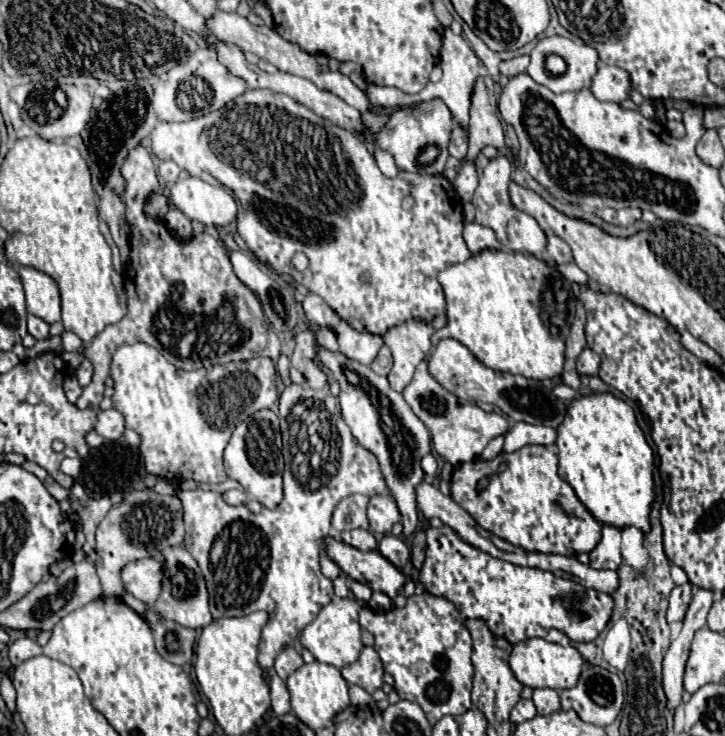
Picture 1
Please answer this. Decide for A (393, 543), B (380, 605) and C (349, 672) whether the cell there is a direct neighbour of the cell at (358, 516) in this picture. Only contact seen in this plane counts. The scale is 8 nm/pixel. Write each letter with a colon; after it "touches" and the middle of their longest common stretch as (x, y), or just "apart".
A: apart
B: apart
C: apart

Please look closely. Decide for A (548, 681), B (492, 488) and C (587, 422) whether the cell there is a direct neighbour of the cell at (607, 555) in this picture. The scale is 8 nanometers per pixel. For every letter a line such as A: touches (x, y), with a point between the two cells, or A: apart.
A: apart
B: touches (598, 541)
C: touches (612, 525)

